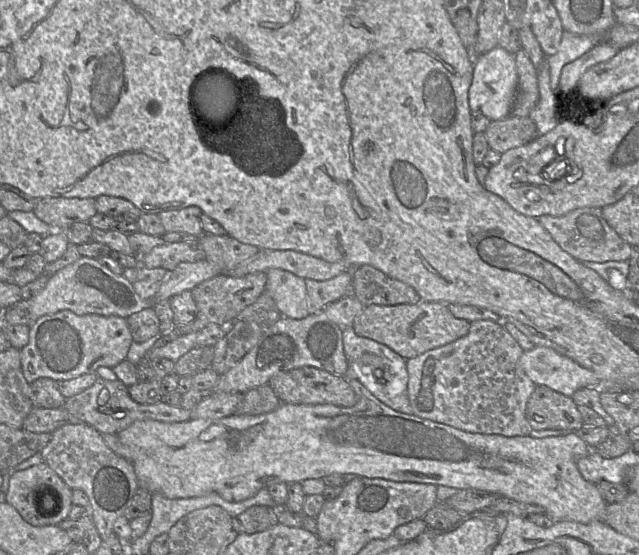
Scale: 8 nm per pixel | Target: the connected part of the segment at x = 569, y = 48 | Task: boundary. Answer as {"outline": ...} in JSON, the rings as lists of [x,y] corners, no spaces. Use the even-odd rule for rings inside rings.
{"outline":[[[564,30],[557,53],[547,57],[550,69],[550,86],[555,95],[558,95],[560,91],[559,81],[562,68],[602,41],[603,36],[600,35],[578,35]]]}

